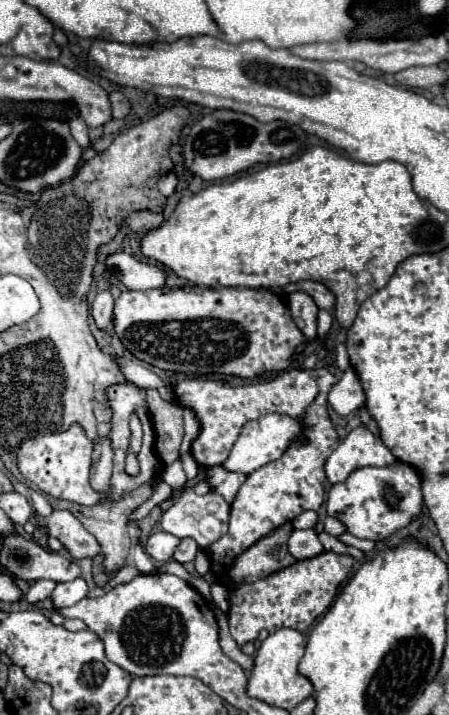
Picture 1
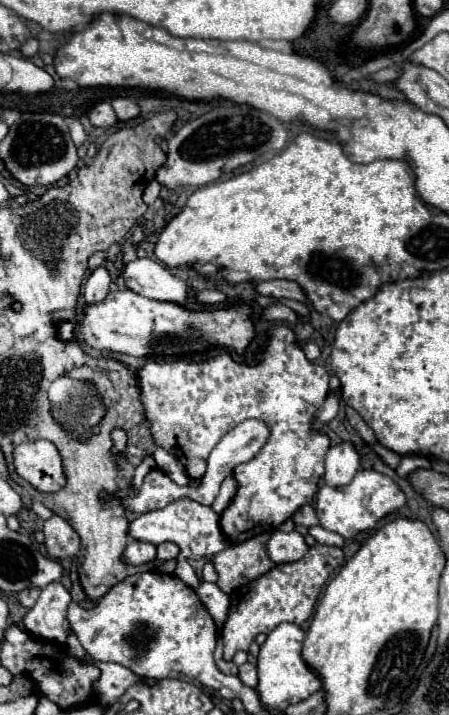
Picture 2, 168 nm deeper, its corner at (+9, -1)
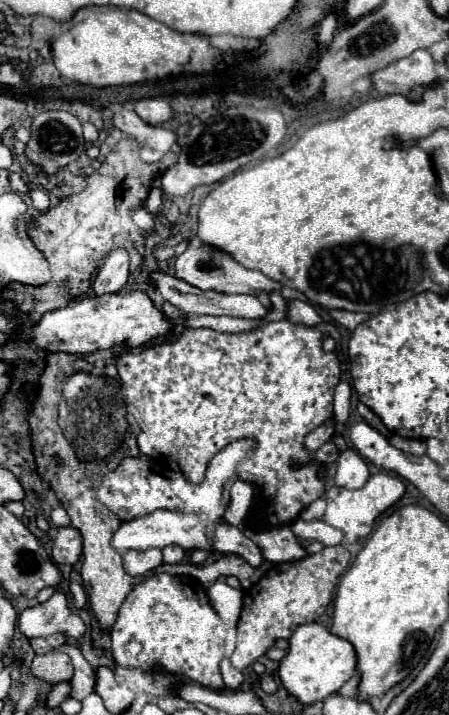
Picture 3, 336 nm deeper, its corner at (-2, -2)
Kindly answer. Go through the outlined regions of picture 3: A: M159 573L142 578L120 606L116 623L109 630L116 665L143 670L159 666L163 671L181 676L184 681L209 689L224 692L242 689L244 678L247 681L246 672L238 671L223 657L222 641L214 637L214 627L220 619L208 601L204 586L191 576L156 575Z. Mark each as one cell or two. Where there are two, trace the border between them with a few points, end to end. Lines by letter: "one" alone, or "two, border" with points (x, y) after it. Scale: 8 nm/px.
A: two, border (223, 657), (219, 663), (222, 689)

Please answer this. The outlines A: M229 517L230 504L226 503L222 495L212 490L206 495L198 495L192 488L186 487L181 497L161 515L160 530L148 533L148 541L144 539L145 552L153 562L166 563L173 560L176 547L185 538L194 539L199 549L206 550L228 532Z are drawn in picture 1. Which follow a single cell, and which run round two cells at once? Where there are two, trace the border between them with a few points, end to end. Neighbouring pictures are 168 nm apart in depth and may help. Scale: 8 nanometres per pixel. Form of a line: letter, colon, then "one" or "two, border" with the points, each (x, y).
A: two, border (160, 530), (169, 532), (181, 539)

